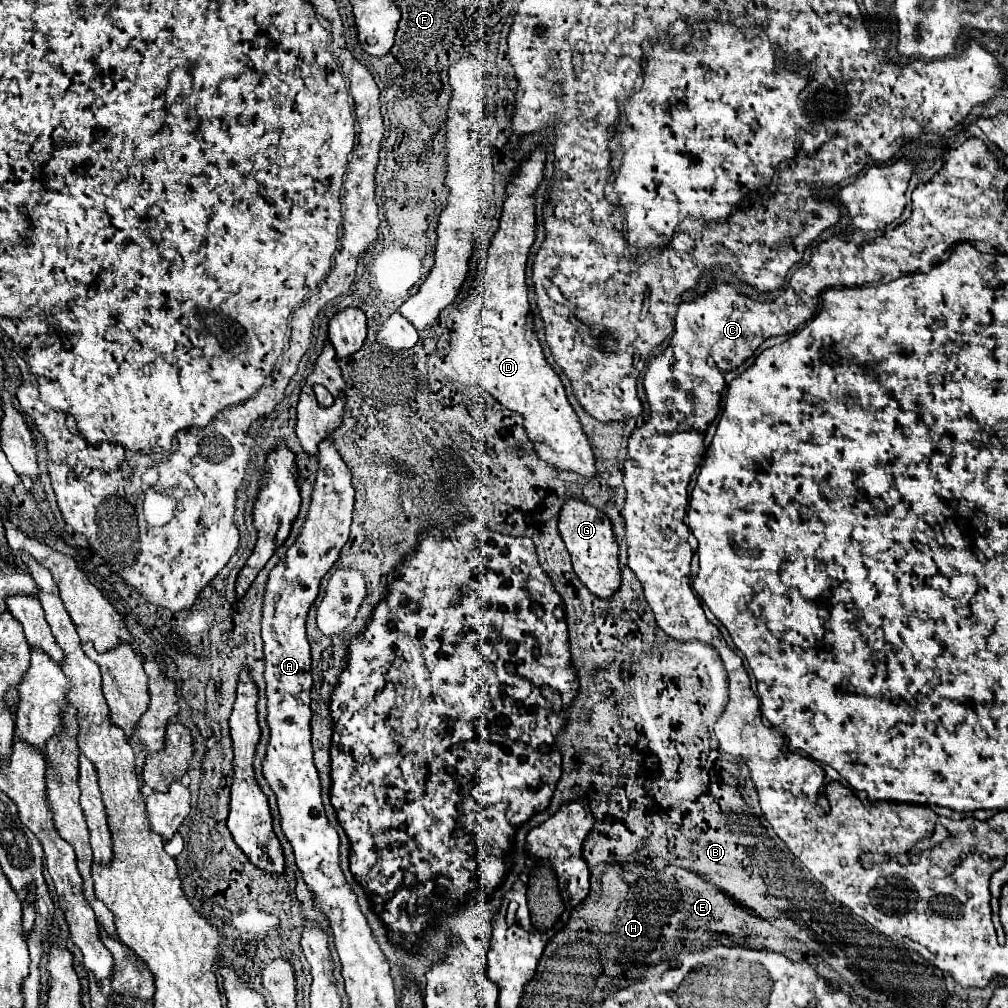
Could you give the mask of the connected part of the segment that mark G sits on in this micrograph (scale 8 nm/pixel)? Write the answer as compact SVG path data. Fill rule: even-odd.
M569 496L565 498L563 508L559 512L559 532L571 554L573 570L581 578L581 582L593 594L599 594L599 598L613 596L621 584L621 576L619 576L619 564L617 564L619 546L615 542L609 518L603 512L599 512L593 504Z

